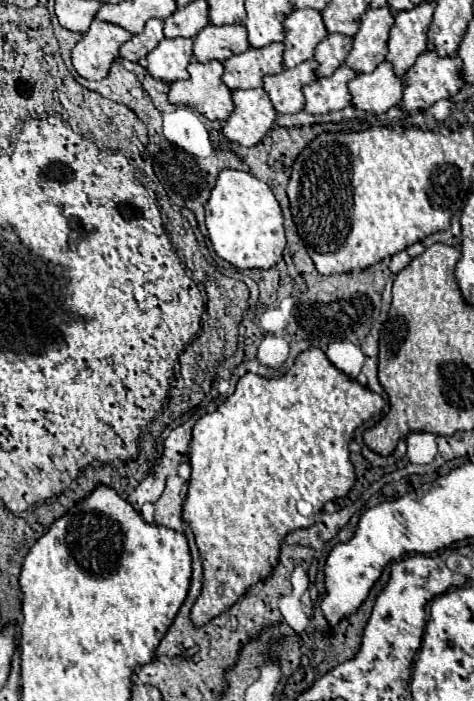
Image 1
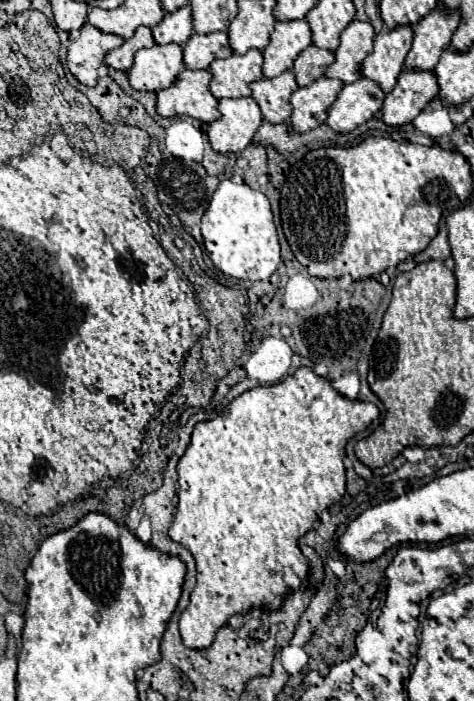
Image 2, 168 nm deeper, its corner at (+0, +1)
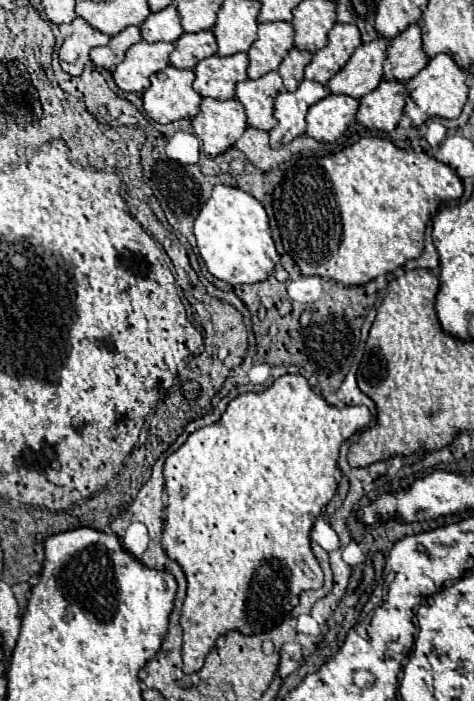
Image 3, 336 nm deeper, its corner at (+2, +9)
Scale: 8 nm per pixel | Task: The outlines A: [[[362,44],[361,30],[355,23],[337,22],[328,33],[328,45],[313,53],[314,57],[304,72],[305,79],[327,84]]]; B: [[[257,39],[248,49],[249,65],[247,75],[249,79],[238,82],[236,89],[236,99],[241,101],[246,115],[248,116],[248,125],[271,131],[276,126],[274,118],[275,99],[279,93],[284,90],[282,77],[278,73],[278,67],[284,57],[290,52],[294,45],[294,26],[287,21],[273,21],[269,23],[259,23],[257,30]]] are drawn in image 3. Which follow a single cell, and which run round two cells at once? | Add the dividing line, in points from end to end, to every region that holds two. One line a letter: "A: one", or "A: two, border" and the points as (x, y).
A: one
B: two, border (277, 70), (270, 70), (257, 78), (249, 79)

